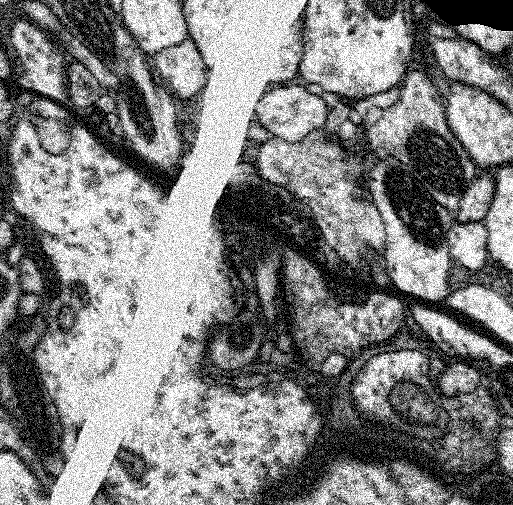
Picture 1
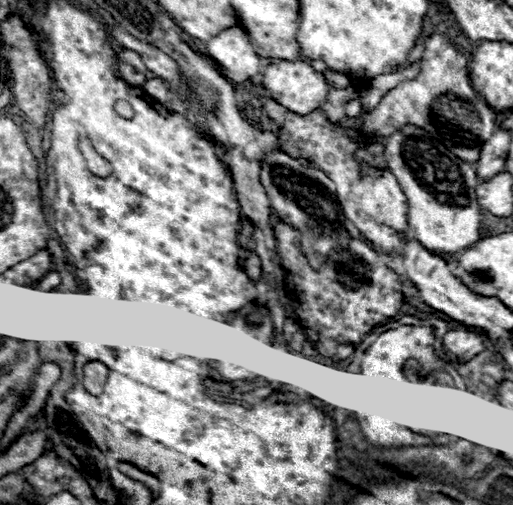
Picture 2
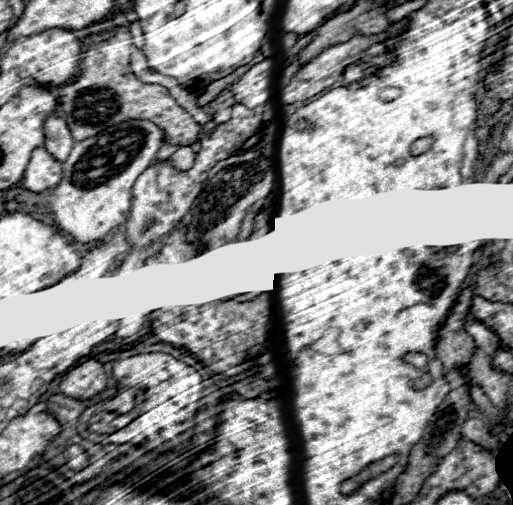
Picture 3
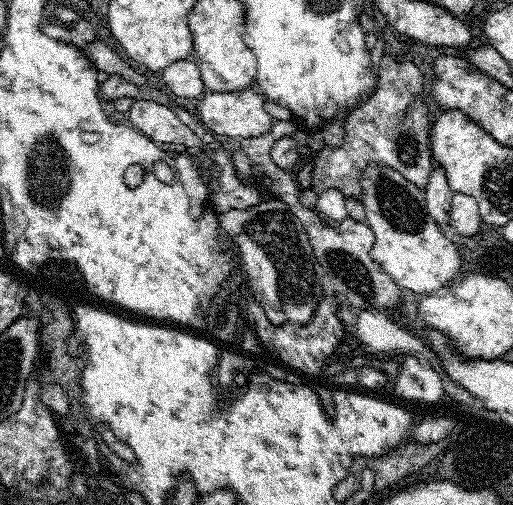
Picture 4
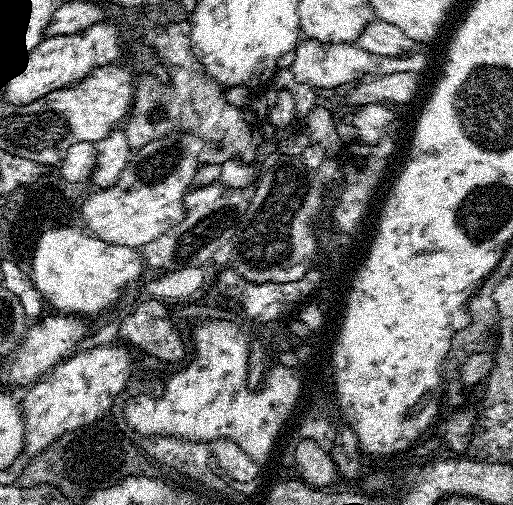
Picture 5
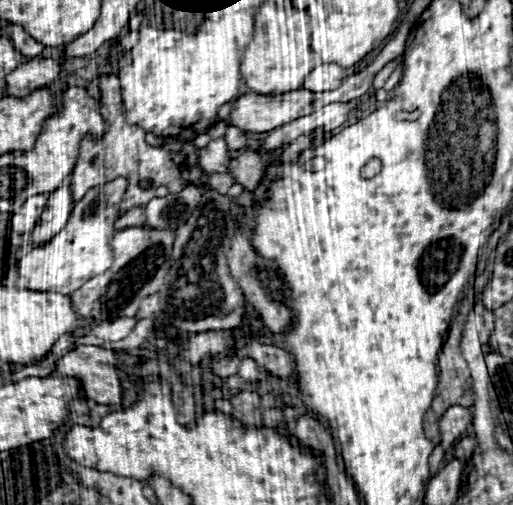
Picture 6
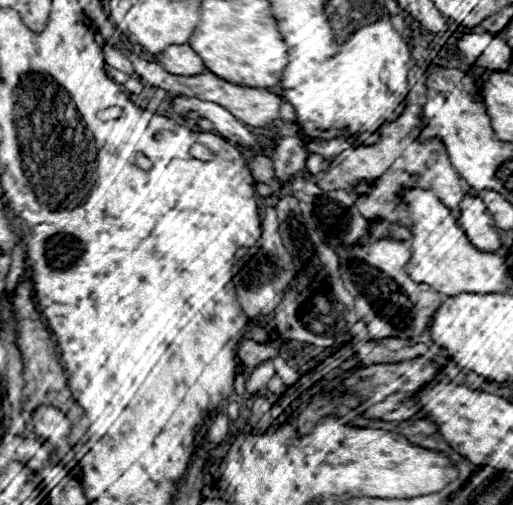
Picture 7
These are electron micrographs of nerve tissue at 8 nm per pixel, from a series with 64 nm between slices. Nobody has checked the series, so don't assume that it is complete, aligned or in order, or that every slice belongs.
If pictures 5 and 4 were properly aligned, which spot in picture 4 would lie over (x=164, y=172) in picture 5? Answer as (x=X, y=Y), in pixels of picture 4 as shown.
(x=396, y=218)

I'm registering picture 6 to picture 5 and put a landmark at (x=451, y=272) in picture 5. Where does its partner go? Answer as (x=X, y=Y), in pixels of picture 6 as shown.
(x=417, y=329)

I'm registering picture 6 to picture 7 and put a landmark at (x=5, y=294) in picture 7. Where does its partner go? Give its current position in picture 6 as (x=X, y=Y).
(x=482, y=311)

